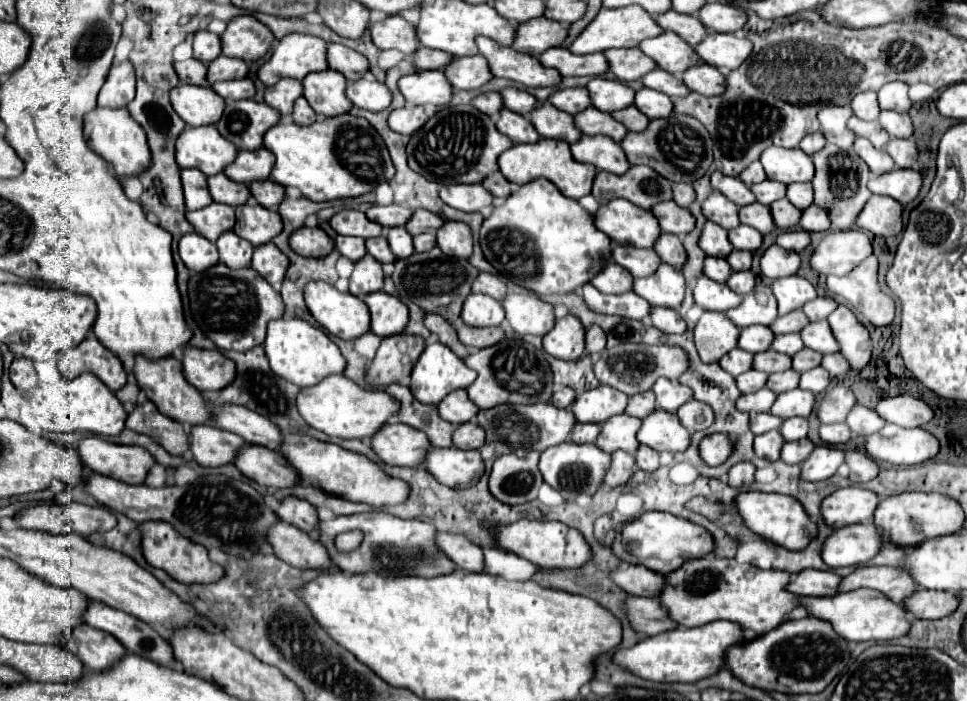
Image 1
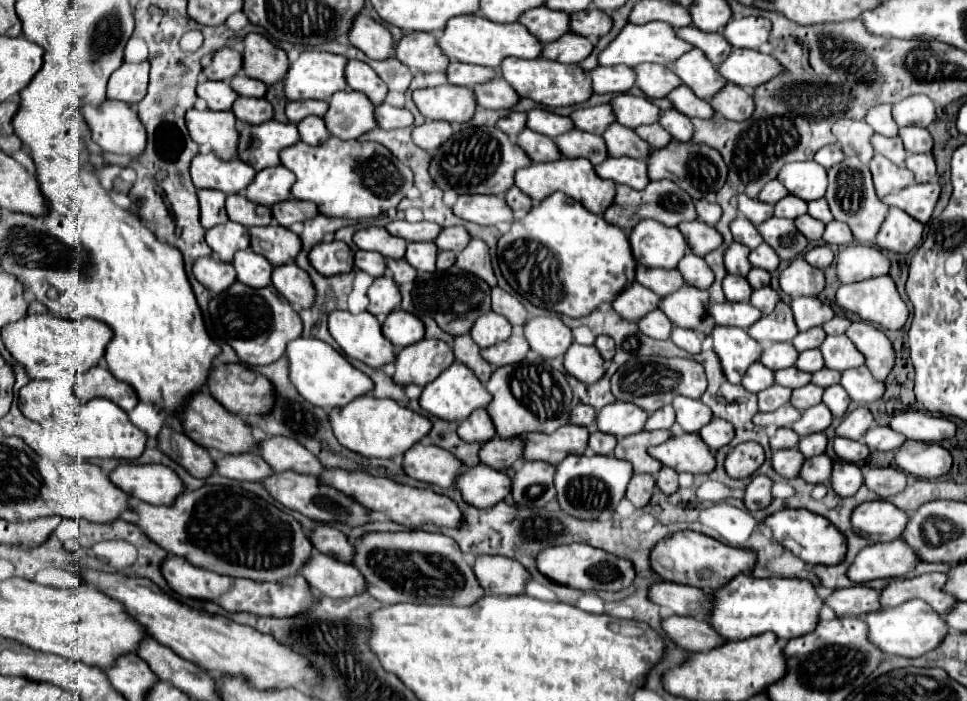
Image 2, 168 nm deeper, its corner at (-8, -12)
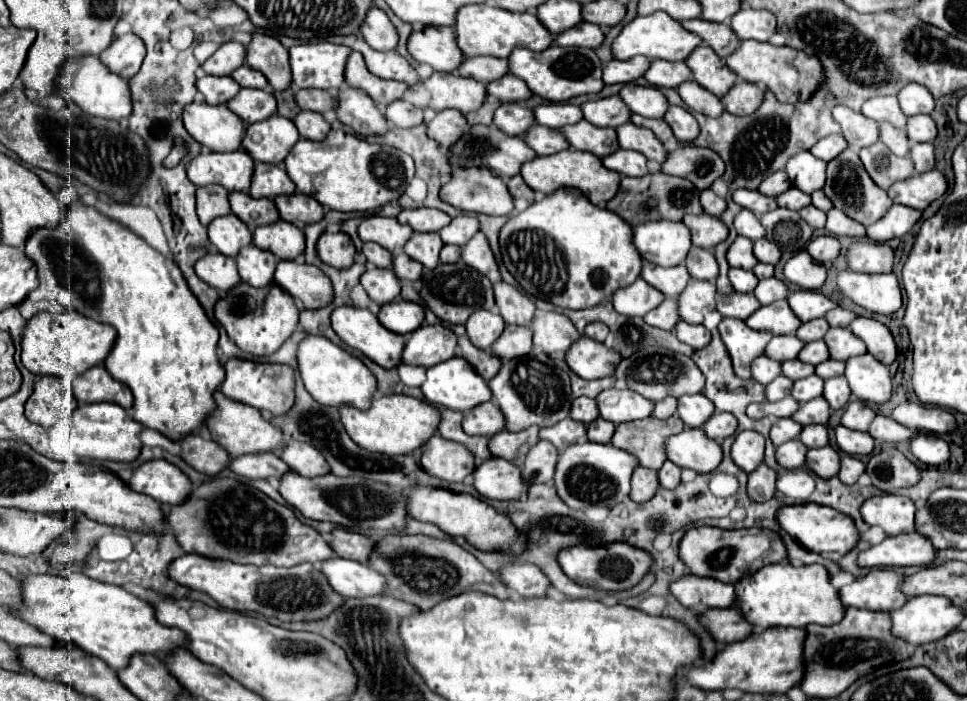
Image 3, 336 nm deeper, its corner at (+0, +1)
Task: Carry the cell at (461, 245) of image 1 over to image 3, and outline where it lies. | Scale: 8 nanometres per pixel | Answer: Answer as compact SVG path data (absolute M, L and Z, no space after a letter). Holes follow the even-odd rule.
M477 233L477 237L473 237L465 247L463 247L463 257L461 257L467 265L471 265L473 269L477 269L479 273L483 273L485 277L489 277L493 283L501 281L501 273L495 261L495 255L489 247L489 241L483 233Z

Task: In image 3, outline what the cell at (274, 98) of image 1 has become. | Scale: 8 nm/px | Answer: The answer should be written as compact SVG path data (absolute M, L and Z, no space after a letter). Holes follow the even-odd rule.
M299 89L295 93L295 101L301 109L315 111L315 113L327 113L335 109L337 95L333 91L321 91L321 89Z

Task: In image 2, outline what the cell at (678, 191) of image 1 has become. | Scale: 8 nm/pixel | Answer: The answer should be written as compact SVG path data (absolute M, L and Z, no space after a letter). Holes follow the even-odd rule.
M695 200L695 210L697 210L697 220L709 224L709 226L715 226L717 220L721 218L721 208L717 204L711 204L707 200Z

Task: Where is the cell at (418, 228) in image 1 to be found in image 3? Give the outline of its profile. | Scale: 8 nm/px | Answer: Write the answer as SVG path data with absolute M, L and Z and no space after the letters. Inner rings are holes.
M461 215L461 217L455 217L445 229L439 231L443 243L449 243L449 245L467 245L469 239L479 231L479 219L477 217L471 217L471 215Z

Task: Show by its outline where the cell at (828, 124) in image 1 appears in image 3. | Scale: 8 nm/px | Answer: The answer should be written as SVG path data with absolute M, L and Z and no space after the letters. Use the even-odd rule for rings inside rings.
M837 105L833 109L833 119L841 125L843 137L847 139L847 143L853 151L859 151L859 149L869 147L879 141L877 121L867 119L865 115L857 113L845 105Z

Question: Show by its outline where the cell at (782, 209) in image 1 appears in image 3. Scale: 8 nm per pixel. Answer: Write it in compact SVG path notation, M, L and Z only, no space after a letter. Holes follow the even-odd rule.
M809 205L809 207L801 209L799 213L801 213L801 217L803 217L803 219L813 227L813 229L823 229L823 227L825 227L827 217L825 217L825 213L823 213L823 211L819 211L817 207Z

